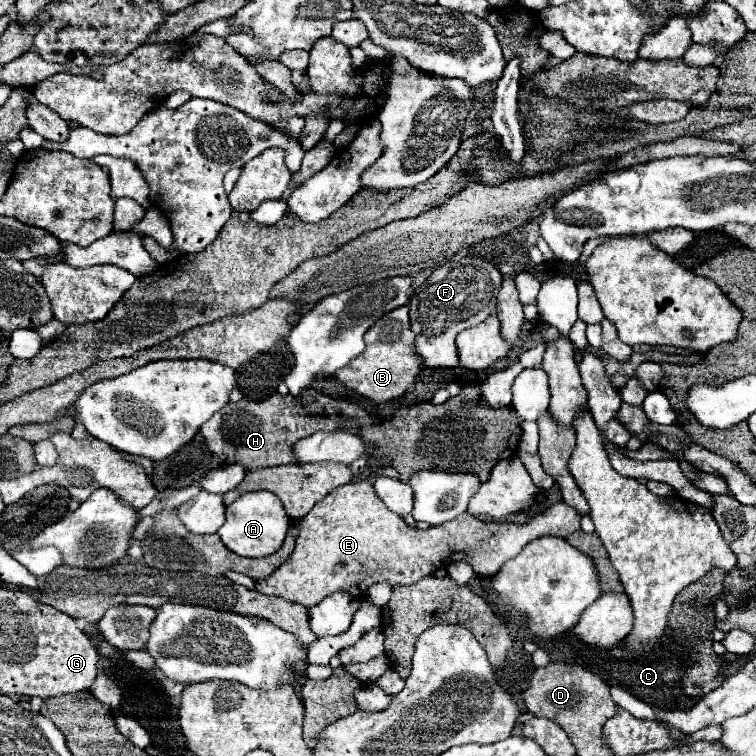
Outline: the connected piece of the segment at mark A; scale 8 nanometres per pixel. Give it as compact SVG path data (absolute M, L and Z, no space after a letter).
M249 492L227 506L227 520L217 530L217 534L221 542L237 556L263 558L263 556L271 556L281 548L287 528L289 528L287 512L281 500L273 492Z

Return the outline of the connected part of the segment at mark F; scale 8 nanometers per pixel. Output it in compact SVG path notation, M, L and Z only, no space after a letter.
M455 256L435 268L435 272L415 288L415 294L409 300L409 316L411 330L415 332L415 354L423 368L451 368L459 364L455 336L469 326L481 324L495 312L501 282L501 272L485 258Z

